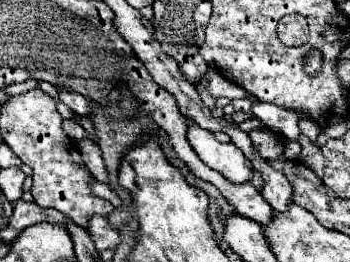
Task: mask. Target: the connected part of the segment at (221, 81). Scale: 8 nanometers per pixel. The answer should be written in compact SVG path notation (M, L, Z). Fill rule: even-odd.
M208 70L206 78L208 78L208 88L206 88L206 90L208 90L214 98L226 96L226 98L234 100L234 98L246 98L246 96L250 96L250 94L246 94L244 88L238 88L234 82L226 80L218 70Z

